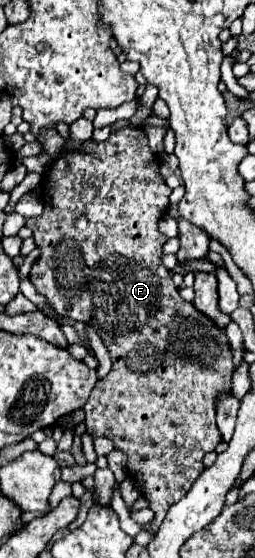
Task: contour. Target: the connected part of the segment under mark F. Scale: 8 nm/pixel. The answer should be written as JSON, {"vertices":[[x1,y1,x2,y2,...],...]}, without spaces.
{"vertices":[[140,127,120,129,102,143,88,141,82,153,62,153,54,159,54,163,48,167,48,171,42,177,42,187,44,187,44,193,46,193,46,207,44,207,40,217,26,219,26,227,30,227,34,231,34,241,42,249,42,255,38,257,38,261,32,265,32,271,30,271,30,279,36,287,36,291,46,297,46,301,50,303,50,307,58,315,68,315,70,319,90,323,90,327,100,335,100,339,104,341,104,345,110,353,112,369,106,375,106,379,100,379,94,385,94,391,90,393,90,399,84,405,84,413,86,413,84,423,86,423,86,429,88,429,92,439,100,437,100,435,110,437,114,441,116,449,120,449,128,455,128,473,132,473,130,477,140,483,142,495,148,499,150,509,156,515,154,521,150,525,142,527,142,529,152,529,152,531,158,531,158,527,160,527,162,519,166,517,168,509,178,499,182,499,182,495,186,495,186,491,192,487,192,483,200,477,200,473,204,471,202,457,208,451,214,451,214,447,222,441,222,435,216,427,216,401,222,395,230,395,230,391,232,391,232,373,234,373,232,347,230,347,230,341,226,337,226,331,216,327,216,323,208,315,204,315,200,311,184,311,182,309,182,305,186,305,186,303,180,297,178,287,172,281,172,273,162,265,162,245,166,243,166,237,158,231,158,221,168,211,170,187,164,183,158,169,160,169,158,157,150,151,146,133]]}

